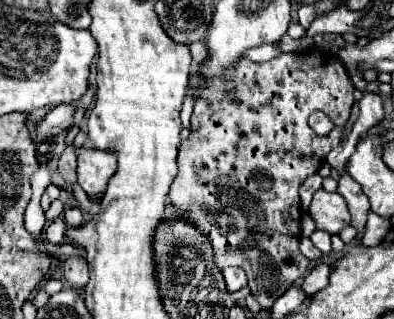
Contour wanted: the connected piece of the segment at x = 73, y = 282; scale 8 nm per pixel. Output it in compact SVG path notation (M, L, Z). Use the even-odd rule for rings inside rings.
M68 257L64 263L64 279L70 287L82 289L88 281L88 265L82 257Z

